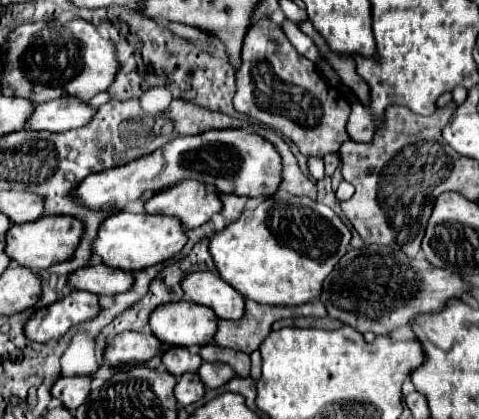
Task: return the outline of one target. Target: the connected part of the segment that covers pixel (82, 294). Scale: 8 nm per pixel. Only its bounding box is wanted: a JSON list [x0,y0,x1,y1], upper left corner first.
[25,289,101,343]

